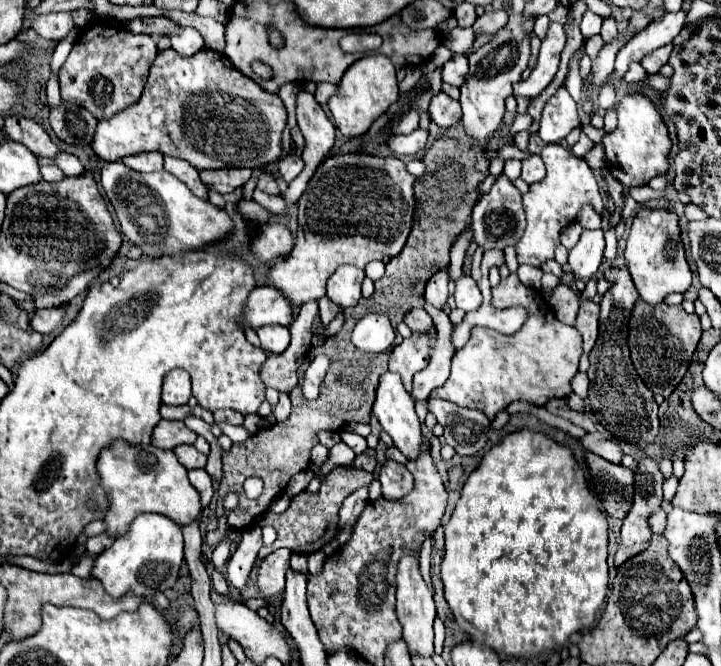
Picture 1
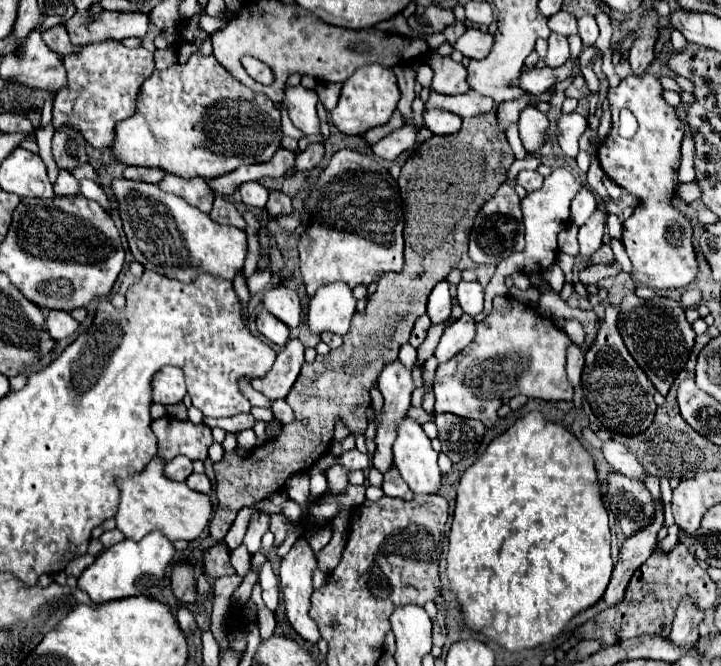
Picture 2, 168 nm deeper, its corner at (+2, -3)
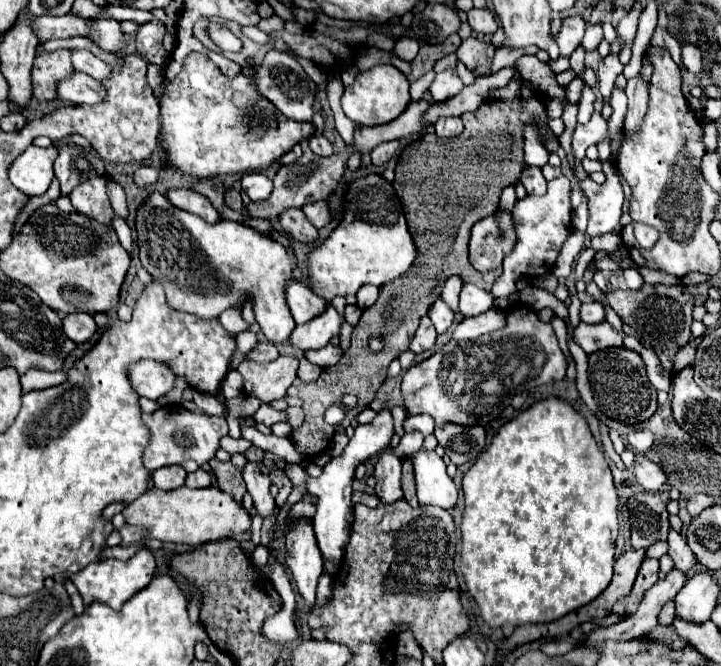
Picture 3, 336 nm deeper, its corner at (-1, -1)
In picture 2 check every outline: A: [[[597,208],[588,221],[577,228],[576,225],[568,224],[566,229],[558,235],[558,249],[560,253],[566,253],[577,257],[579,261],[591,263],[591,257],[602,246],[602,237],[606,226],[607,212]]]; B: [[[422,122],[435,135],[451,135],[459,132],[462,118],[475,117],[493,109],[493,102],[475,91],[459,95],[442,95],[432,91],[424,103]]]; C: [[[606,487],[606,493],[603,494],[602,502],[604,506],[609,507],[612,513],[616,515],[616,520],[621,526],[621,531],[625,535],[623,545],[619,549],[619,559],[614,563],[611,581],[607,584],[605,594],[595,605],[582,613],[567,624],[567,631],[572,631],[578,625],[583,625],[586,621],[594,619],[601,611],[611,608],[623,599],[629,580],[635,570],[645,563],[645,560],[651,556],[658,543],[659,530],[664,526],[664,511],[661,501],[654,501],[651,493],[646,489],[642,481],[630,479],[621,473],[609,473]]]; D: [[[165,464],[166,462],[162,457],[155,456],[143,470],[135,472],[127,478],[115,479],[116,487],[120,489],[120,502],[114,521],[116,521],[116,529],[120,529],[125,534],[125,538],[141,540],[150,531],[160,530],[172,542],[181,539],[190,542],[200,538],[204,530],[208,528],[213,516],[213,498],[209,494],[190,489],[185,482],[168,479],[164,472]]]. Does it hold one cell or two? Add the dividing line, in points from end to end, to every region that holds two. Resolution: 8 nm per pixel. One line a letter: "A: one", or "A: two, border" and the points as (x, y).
A: two, border (578, 228), (577, 242), (577, 256)
B: two, border (424, 110), (431, 107), (445, 108), (462, 117)
C: two, border (654, 501), (653, 514), (648, 523), (645, 526), (639, 527), (625, 538)
D: one

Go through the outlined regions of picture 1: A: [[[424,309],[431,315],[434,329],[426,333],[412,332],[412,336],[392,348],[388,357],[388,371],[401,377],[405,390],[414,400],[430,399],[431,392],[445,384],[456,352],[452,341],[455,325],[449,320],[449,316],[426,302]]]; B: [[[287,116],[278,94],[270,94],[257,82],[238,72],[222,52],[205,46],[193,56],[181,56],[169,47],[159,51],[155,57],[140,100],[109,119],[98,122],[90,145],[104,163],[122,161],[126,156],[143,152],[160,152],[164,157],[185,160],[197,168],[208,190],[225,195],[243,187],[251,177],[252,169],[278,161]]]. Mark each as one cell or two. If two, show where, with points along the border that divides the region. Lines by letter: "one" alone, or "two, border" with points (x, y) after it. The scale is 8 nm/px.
A: two, border (435, 328), (435, 341), (428, 353), (428, 361), (412, 378), (412, 394)
B: two, border (251, 169), (249, 167), (224, 167), (201, 169), (199, 171)

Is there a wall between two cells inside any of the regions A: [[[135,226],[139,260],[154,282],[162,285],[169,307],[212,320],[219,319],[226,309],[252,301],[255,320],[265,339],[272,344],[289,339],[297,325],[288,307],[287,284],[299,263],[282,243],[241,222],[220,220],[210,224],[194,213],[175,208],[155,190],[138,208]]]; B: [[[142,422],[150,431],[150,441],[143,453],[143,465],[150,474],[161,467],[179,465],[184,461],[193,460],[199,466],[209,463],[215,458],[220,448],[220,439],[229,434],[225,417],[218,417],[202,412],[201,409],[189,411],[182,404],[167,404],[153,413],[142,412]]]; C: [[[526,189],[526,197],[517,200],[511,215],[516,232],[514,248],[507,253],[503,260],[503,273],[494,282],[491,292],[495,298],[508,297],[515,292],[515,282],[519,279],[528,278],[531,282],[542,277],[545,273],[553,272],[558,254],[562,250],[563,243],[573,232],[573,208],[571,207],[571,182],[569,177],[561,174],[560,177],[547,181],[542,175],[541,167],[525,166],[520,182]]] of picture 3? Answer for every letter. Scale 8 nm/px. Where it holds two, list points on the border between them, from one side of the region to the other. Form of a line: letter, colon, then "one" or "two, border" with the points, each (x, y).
A: one
B: one
C: two, border (547, 181), (546, 191), (542, 195), (527, 195)

